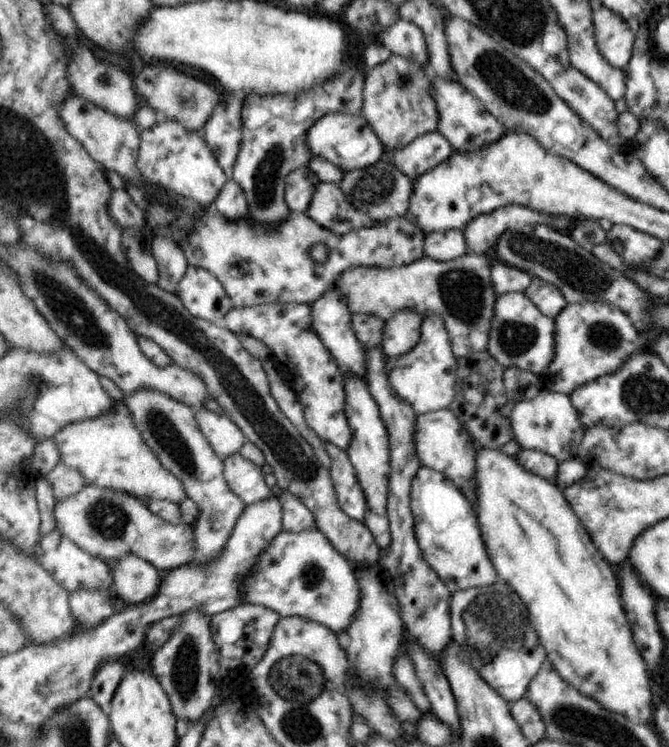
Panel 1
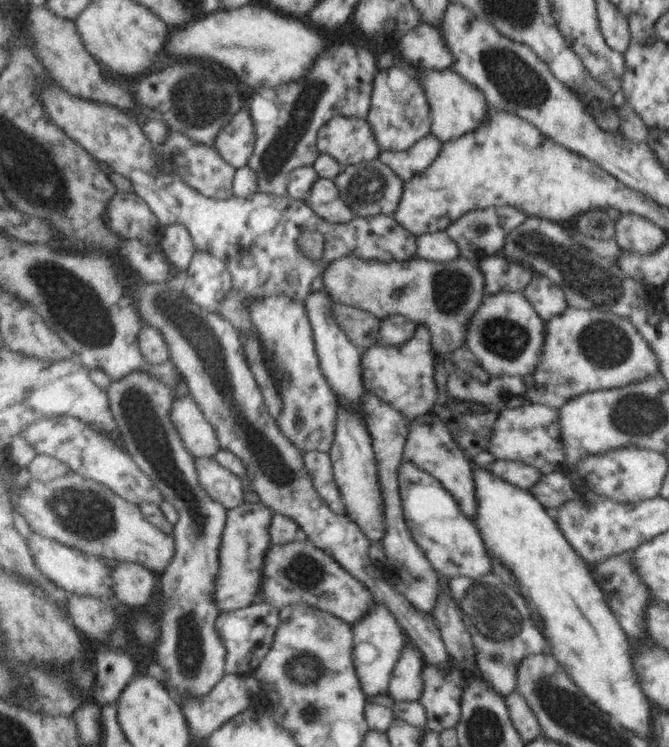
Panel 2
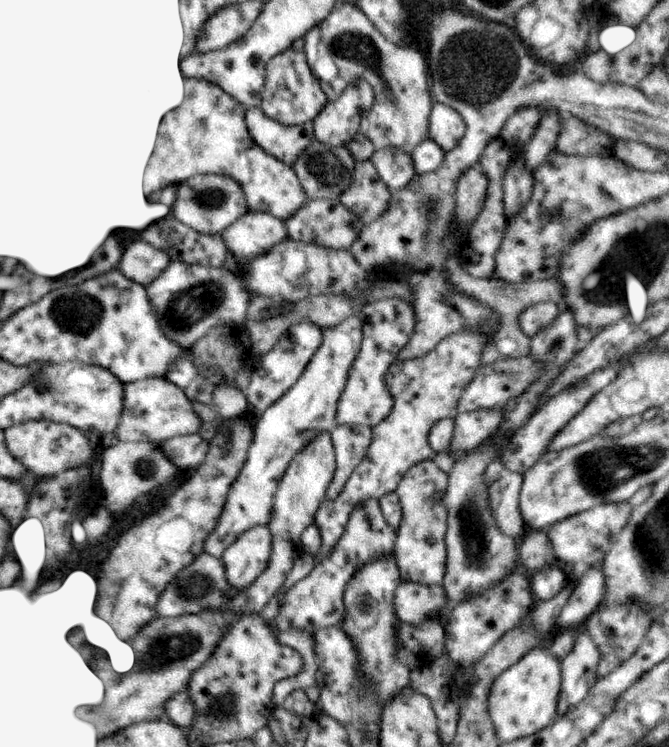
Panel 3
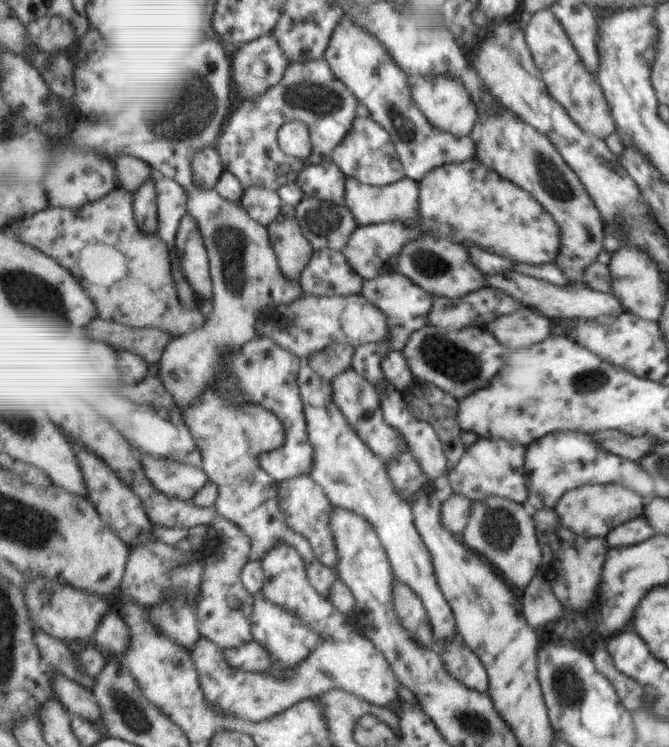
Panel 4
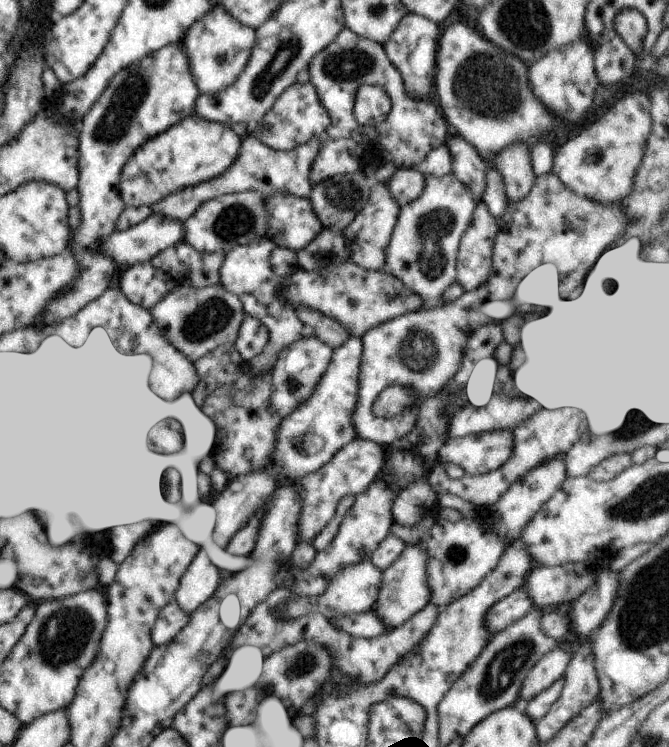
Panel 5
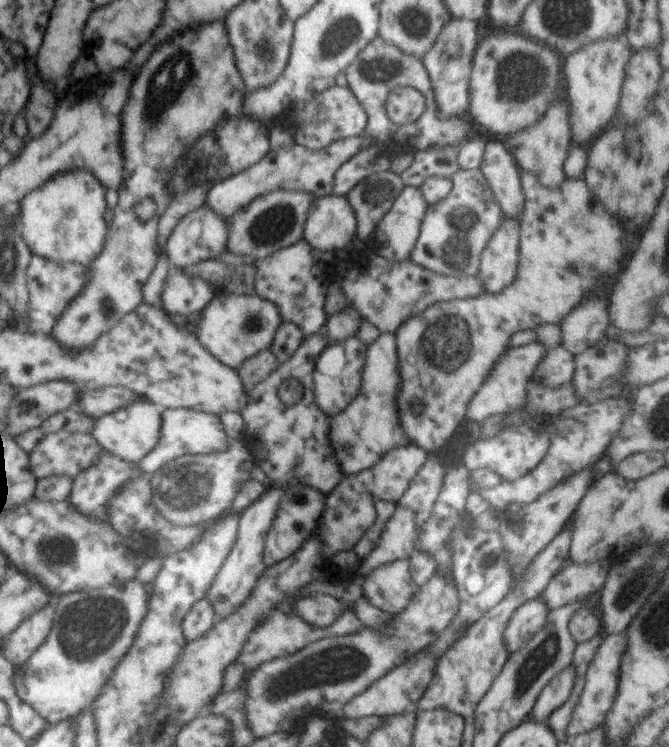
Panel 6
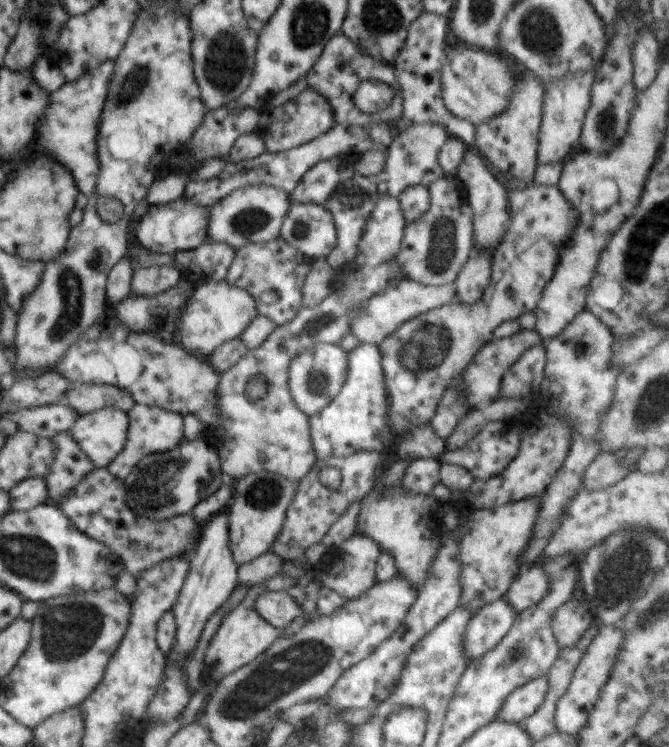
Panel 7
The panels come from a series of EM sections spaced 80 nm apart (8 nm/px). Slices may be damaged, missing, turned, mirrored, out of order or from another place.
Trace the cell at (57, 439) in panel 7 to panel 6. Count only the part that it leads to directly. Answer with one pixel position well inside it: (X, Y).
(96, 484)

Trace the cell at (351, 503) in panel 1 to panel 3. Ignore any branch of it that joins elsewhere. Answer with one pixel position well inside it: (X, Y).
(351, 445)

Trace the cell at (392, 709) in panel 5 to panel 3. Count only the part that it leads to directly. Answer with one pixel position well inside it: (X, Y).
(410, 741)

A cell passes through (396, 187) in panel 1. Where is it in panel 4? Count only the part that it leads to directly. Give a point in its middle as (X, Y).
(327, 226)

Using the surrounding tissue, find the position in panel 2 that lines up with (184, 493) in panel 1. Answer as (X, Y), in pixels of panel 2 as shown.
(166, 496)

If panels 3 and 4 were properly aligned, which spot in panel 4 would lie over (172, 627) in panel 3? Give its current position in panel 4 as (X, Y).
(481, 705)

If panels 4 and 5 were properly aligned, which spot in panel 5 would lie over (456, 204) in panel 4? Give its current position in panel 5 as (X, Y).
(201, 158)

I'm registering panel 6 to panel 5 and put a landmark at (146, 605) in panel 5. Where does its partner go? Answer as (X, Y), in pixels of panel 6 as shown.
(175, 598)

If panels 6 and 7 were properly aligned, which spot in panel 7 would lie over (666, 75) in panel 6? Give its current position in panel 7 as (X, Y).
(634, 94)

